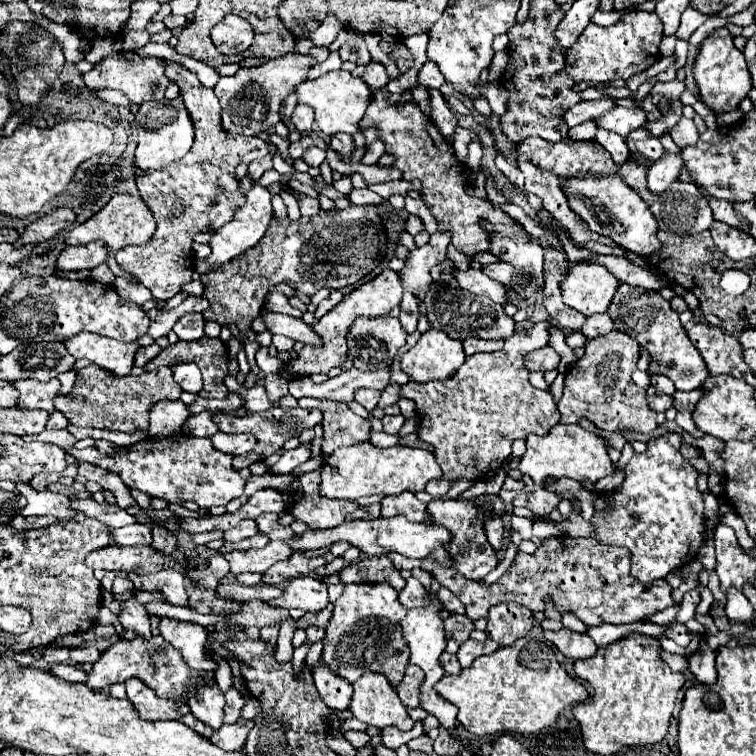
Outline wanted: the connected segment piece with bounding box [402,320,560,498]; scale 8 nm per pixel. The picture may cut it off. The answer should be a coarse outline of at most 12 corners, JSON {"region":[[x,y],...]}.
{"region":[[546,326],[516,330],[444,382],[408,382],[418,436],[444,472],[482,478],[516,438],[560,420],[548,390],[528,380],[526,352]]}

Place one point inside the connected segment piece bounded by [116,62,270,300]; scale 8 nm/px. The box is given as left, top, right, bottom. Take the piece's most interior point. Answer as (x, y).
(204, 183)

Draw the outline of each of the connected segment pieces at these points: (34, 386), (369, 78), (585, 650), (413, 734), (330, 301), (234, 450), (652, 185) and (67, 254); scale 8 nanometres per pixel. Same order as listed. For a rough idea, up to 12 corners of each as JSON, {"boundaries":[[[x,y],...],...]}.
{"boundaries":[[[20,380],[18,406],[54,412],[60,382]],[[378,62],[366,64],[362,80],[372,88],[384,88],[390,80]],[[568,628],[544,632],[564,656],[590,658],[598,646]],[[422,722],[412,730],[402,732],[396,728],[382,730],[382,744],[400,748],[424,734]],[[342,292],[332,294],[316,306],[316,320],[328,314],[342,300]],[[252,434],[212,436],[214,448],[246,454],[256,446]],[[680,152],[664,156],[648,170],[648,188],[660,194],[684,168]],[[104,242],[66,246],[60,270],[92,270],[108,262]]]}

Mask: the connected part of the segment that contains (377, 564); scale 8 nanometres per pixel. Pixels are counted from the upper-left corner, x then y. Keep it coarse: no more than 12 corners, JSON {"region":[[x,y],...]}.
{"region":[[362,556],[340,570],[344,584],[388,582],[404,578],[386,556]]}

